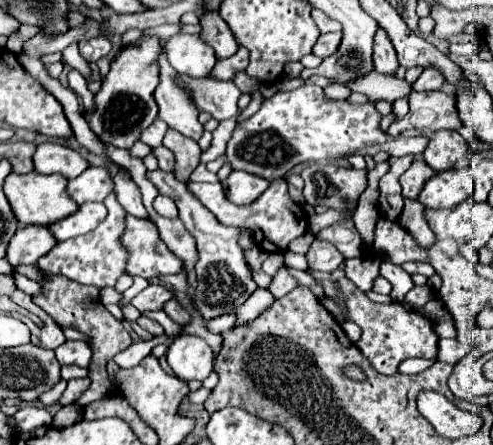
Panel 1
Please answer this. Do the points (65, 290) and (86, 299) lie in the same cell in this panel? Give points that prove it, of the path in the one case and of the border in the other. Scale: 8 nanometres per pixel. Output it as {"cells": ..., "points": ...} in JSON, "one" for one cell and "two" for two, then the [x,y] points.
{"cells":"one","points":[[76,296]]}

